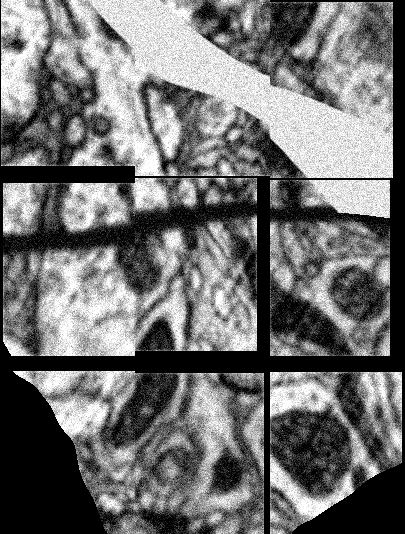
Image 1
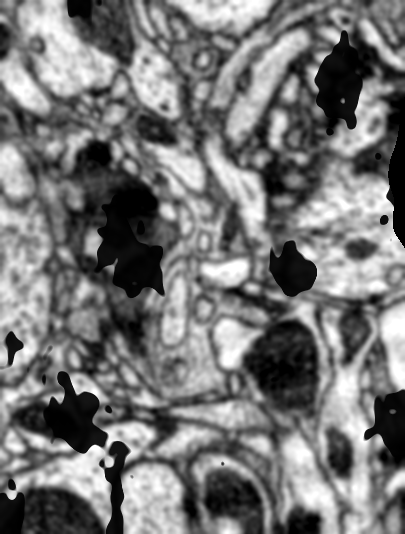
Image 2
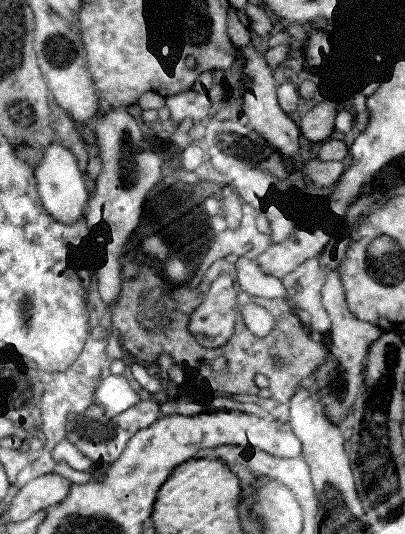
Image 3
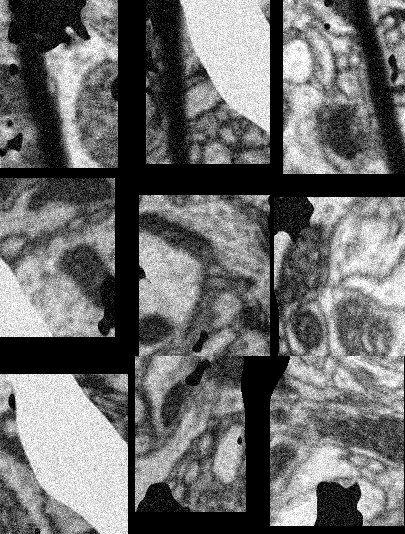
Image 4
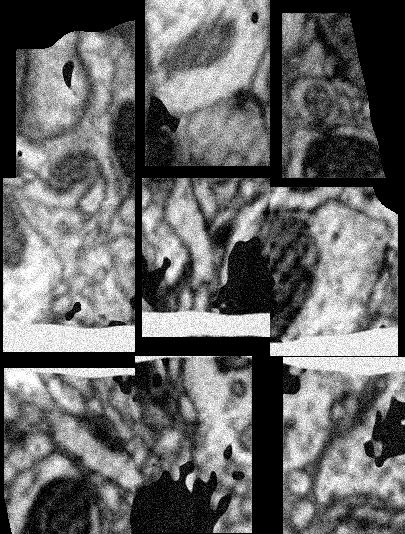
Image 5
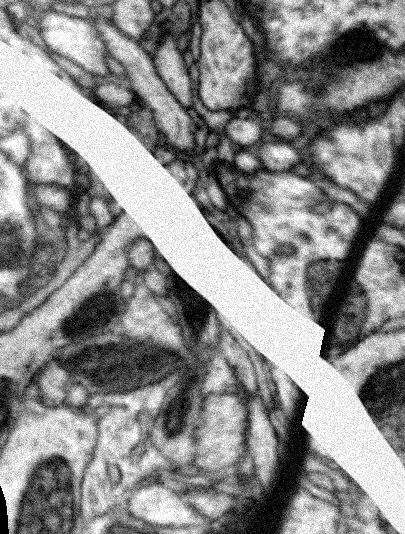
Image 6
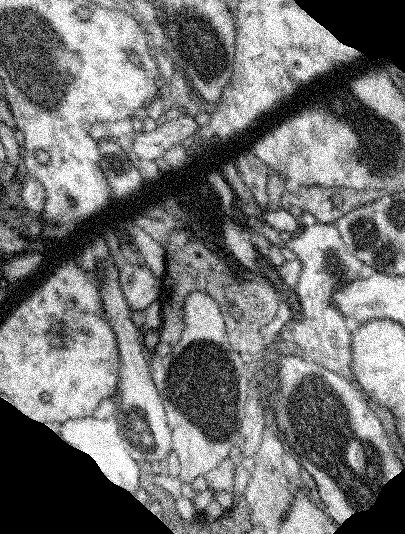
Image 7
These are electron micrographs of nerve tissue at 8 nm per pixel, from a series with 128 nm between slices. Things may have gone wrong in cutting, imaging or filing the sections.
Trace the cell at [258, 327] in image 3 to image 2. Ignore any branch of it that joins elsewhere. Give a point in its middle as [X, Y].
[204, 310]

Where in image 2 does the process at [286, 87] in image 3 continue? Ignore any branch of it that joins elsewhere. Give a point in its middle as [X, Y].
[201, 91]

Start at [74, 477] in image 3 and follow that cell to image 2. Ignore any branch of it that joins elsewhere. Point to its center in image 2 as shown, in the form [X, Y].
[18, 463]

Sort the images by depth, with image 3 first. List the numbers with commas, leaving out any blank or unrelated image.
3, 2, 7, 1, 5, 6, 4

